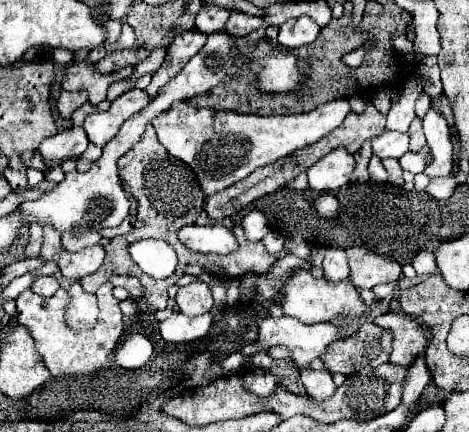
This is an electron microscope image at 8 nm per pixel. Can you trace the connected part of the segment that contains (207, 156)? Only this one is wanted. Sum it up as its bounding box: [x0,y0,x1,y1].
[153,98,351,196]

